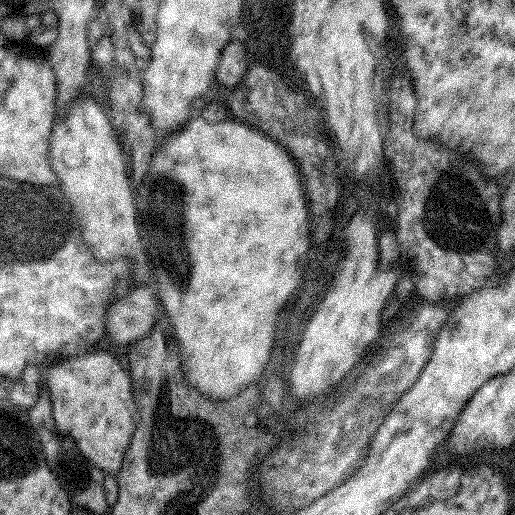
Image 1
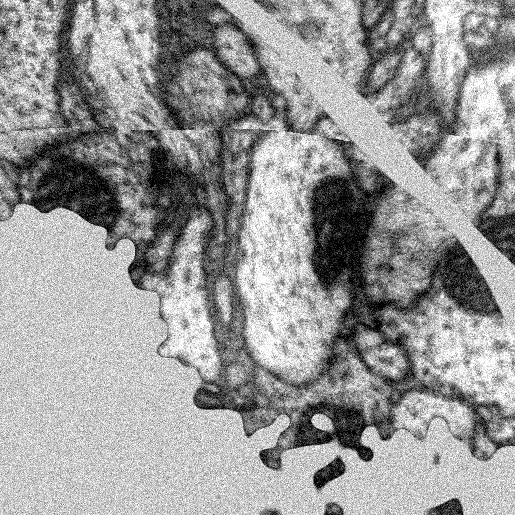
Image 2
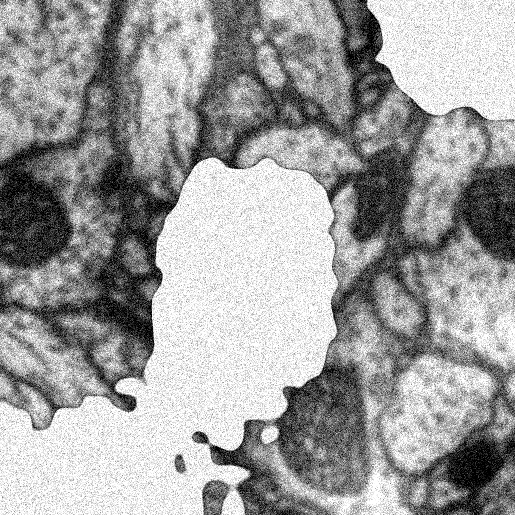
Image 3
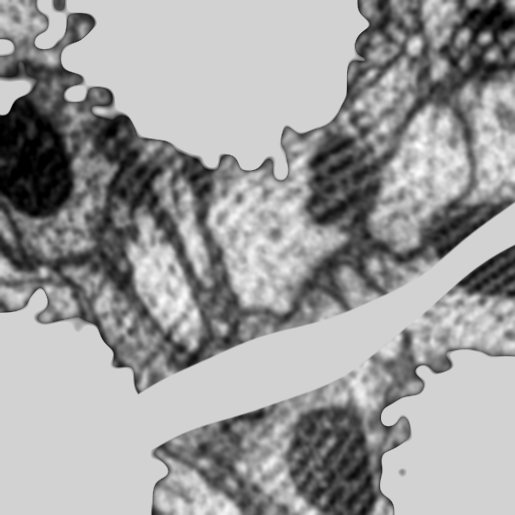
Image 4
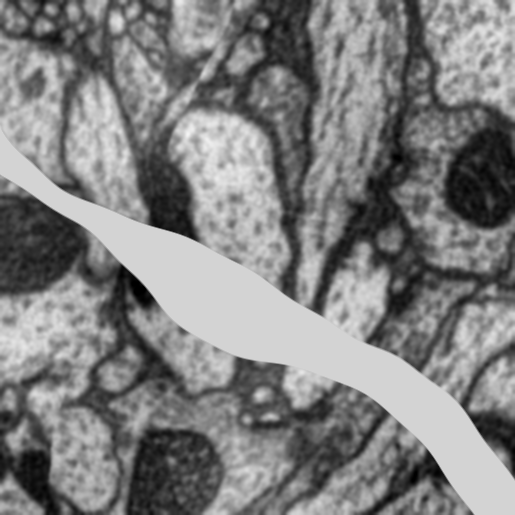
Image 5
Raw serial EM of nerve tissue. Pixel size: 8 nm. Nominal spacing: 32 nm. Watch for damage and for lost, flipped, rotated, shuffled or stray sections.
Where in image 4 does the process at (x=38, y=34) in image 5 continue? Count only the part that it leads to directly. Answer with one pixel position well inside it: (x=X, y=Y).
(x=495, y=56)

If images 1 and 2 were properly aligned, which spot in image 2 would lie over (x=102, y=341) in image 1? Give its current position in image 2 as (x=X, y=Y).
(x=417, y=380)

